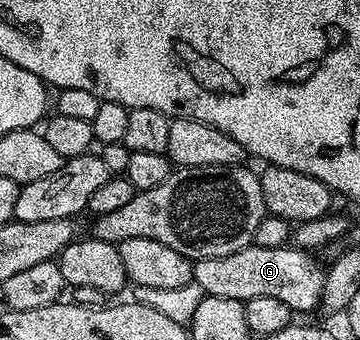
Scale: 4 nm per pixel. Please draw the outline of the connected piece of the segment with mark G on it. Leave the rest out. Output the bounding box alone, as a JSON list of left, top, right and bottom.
[193,245,327,313]

